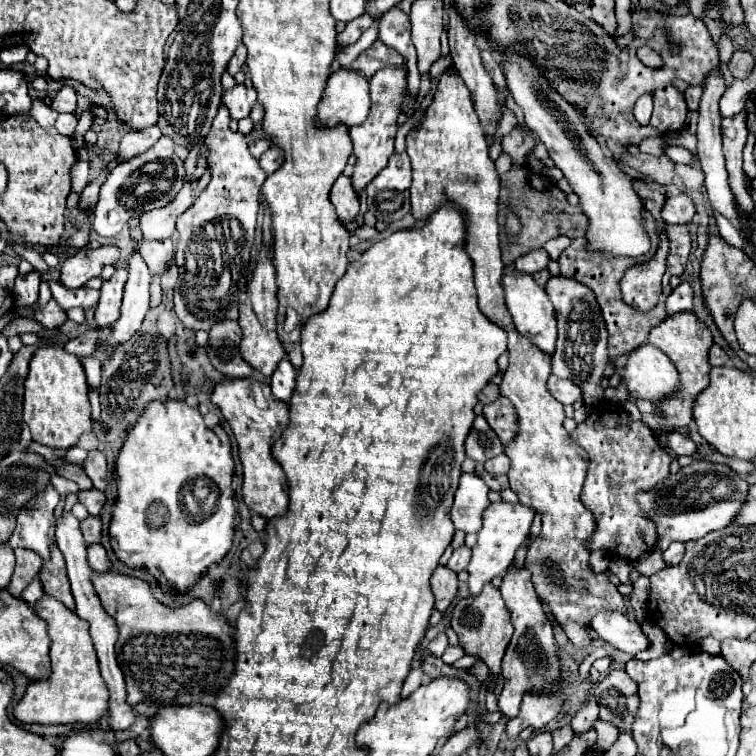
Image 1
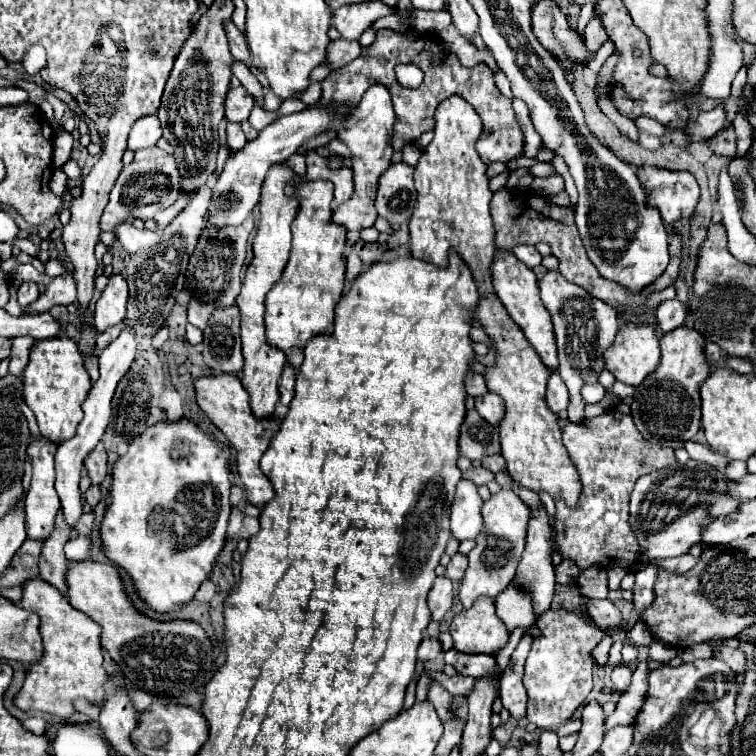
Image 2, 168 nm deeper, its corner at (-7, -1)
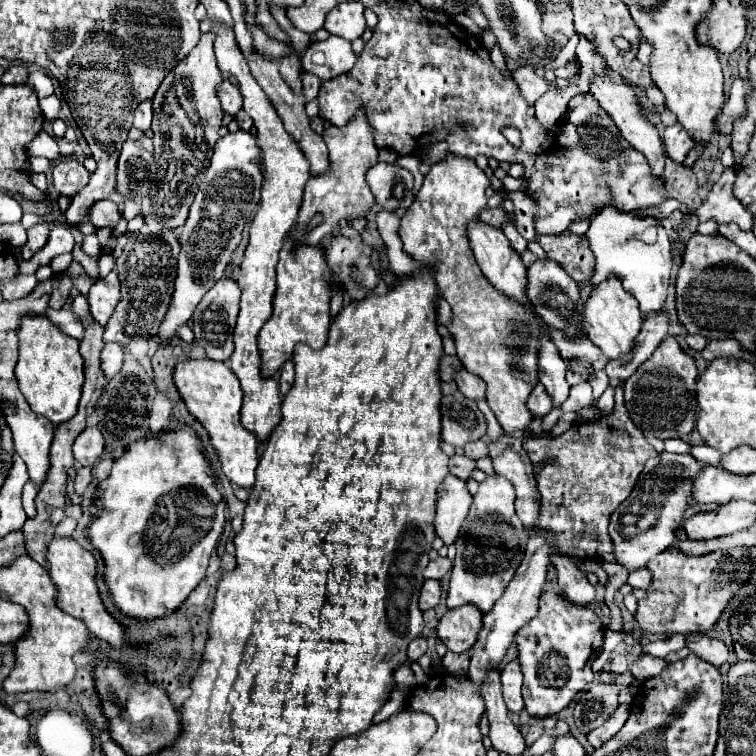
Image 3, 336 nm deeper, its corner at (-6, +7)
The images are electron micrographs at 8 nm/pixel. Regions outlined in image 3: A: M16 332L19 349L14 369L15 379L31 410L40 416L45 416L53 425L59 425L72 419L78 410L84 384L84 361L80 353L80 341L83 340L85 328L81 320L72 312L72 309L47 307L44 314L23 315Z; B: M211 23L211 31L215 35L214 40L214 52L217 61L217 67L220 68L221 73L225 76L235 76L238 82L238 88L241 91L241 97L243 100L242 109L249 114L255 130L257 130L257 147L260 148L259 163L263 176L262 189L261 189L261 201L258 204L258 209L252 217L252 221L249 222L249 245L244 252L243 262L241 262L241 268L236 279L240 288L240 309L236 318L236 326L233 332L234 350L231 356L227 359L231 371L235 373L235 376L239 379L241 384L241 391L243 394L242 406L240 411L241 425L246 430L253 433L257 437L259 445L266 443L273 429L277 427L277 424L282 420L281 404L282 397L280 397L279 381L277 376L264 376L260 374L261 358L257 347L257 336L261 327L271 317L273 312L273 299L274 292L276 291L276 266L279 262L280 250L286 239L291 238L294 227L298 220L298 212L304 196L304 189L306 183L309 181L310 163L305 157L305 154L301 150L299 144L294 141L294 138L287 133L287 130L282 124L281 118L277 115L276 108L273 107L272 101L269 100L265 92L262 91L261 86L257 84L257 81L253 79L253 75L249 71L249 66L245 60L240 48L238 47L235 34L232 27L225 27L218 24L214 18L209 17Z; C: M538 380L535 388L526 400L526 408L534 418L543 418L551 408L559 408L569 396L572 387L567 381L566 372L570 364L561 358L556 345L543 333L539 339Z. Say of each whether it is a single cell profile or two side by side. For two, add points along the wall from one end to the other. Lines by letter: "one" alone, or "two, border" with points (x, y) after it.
A: two, border (45, 313), (64, 333), (79, 341)
B: one
C: two, border (539, 383), (551, 398), (554, 407)

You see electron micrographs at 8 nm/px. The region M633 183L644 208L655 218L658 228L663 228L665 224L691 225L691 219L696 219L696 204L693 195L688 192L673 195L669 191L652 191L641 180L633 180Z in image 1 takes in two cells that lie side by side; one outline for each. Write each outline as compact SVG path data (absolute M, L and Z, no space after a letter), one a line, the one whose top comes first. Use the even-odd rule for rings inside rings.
M633 180L633 183L635 191L638 191L639 197L641 197L644 203L644 208L655 218L656 226L663 228L666 223L660 218L660 212L664 205L664 192L661 190L652 191L650 187L641 180Z
M686 191L679 195L664 192L664 205L660 212L663 222L671 225L691 225L693 217L697 217L693 195Z

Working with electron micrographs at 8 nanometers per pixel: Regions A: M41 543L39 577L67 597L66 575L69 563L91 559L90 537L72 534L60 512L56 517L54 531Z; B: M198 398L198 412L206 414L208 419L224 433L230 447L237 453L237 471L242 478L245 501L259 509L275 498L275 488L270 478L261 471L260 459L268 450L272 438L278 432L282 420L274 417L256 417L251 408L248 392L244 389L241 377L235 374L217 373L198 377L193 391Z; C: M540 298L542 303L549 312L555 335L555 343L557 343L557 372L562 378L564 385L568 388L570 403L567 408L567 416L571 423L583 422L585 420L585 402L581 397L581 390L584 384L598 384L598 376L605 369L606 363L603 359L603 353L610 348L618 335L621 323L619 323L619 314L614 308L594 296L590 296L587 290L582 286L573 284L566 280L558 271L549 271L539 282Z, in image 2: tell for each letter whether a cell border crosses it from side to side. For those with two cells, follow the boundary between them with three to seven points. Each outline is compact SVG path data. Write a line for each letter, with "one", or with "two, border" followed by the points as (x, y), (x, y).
A: two, border (72, 534), (63, 545), (64, 555), (69, 562)
B: one
C: one

